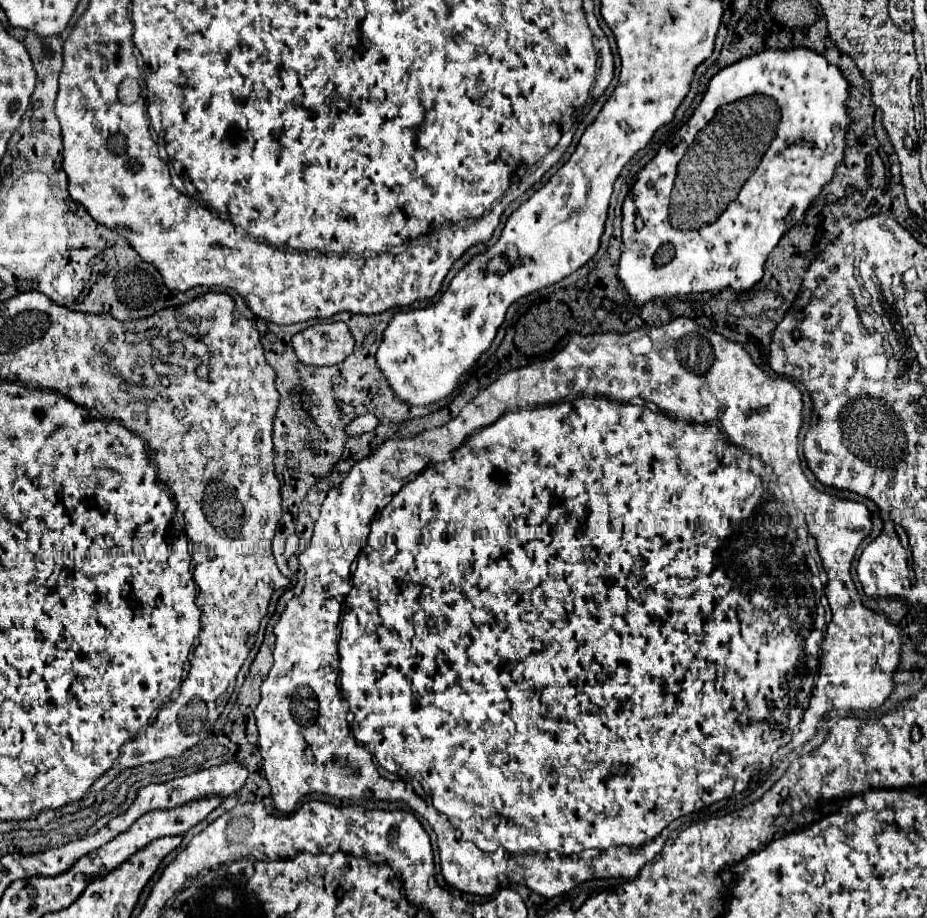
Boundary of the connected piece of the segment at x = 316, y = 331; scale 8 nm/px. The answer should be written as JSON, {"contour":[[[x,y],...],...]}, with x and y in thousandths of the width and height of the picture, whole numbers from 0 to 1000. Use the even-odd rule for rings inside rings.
{"contour":[[[369,350],[346,351],[315,367],[317,382],[326,395],[332,398],[365,398],[382,378],[382,367],[375,354]],[[328,380],[328,385],[324,385]]]}

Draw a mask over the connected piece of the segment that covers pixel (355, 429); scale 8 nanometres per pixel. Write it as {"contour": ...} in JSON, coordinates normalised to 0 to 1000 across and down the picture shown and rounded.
{"contour":[[[391,452],[391,454],[384,454],[375,465],[373,465],[373,472],[375,474],[391,474],[395,469],[401,469],[410,459],[403,454],[403,452]]]}

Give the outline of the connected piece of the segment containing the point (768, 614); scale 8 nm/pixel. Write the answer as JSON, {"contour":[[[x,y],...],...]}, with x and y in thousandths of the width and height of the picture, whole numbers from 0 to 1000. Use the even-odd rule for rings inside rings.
{"contour":[[[731,345],[731,347],[727,347],[727,350],[723,350],[723,352],[718,352],[718,354],[712,354],[712,356],[699,356],[699,358],[686,358],[686,361],[680,361],[680,363],[673,363],[673,365],[671,365],[671,363],[662,363],[662,361],[658,361],[658,363],[643,363],[643,365],[617,365],[617,369],[615,369],[615,371],[613,371],[613,374],[611,374],[611,376],[608,376],[608,380],[604,380],[604,382],[602,382],[602,385],[600,385],[600,387],[595,387],[595,389],[593,389],[593,391],[583,391],[583,393],[576,393],[576,395],[572,395],[572,398],[567,398],[567,400],[561,400],[561,402],[552,402],[552,404],[548,404],[548,406],[544,406],[544,408],[539,408],[539,411],[537,411],[537,413],[535,413],[535,415],[533,415],[533,417],[531,417],[531,419],[526,419],[526,422],[524,422],[524,424],[520,424],[520,426],[518,426],[518,428],[516,428],[516,430],[513,430],[513,432],[511,432],[511,435],[509,435],[509,437],[507,437],[507,439],[505,439],[505,441],[503,441],[503,443],[501,443],[501,446],[498,446],[498,448],[496,448],[496,450],[494,450],[494,452],[492,452],[492,454],[490,454],[490,456],[488,456],[488,459],[483,459],[483,461],[481,461],[481,463],[477,463],[477,465],[468,465],[468,467],[464,467],[464,469],[457,469],[457,472],[453,472],[453,474],[449,474],[449,476],[440,476],[440,478],[421,478],[421,480],[416,480],[416,483],[414,483],[414,485],[412,485],[412,487],[410,487],[410,489],[408,489],[408,493],[403,493],[403,496],[399,496],[399,498],[395,498],[395,500],[391,500],[391,502],[386,502],[386,504],[384,504],[384,507],[382,507],[382,509],[380,509],[380,513],[378,513],[378,515],[375,515],[375,520],[373,520],[373,522],[371,522],[371,524],[369,524],[369,526],[367,526],[367,531],[360,531],[360,533],[356,533],[356,535],[354,535],[354,539],[352,539],[352,544],[350,544],[350,550],[347,550],[347,559],[345,559],[345,563],[343,563],[343,568],[341,568],[341,572],[339,572],[339,583],[337,583],[337,592],[334,592],[334,594],[332,594],[332,596],[330,596],[330,600],[328,600],[328,602],[324,602],[324,605],[321,605],[321,609],[324,609],[324,613],[326,613],[326,618],[328,618],[328,622],[330,622],[330,637],[328,637],[328,644],[326,644],[326,648],[321,648],[321,650],[319,650],[319,653],[317,653],[317,655],[313,655],[313,657],[311,657],[311,659],[309,659],[309,663],[306,663],[306,668],[304,668],[304,670],[302,670],[302,676],[300,676],[300,681],[298,681],[298,683],[296,683],[296,692],[298,692],[298,705],[296,705],[296,724],[293,724],[293,729],[291,729],[291,733],[289,733],[289,737],[287,737],[287,740],[285,740],[285,744],[283,744],[283,761],[280,761],[280,766],[278,766],[278,770],[276,770],[276,772],[274,772],[274,781],[276,781],[276,790],[278,790],[278,796],[280,796],[280,822],[283,822],[283,827],[285,827],[285,842],[287,842],[287,849],[289,849],[289,853],[291,853],[291,857],[293,857],[293,870],[296,870],[296,875],[298,875],[298,881],[300,881],[300,883],[304,883],[304,886],[313,886],[313,883],[315,883],[315,881],[317,881],[317,879],[319,879],[319,877],[321,877],[321,874],[323,874],[323,873],[324,873],[324,871],[325,871],[325,870],[326,870],[326,868],[328,868],[328,867],[330,867],[330,866],[332,866],[332,865],[335,865],[335,864],[340,864],[340,863],[341,863],[341,864],[346,864],[346,865],[352,865],[352,866],[355,866],[355,867],[359,867],[359,868],[362,868],[362,869],[366,869],[366,870],[370,870],[370,869],[373,869],[373,870],[380,870],[380,869],[382,869],[382,868],[388,868],[388,866],[393,866],[393,864],[394,864],[394,865],[395,865],[395,864],[396,864],[396,863],[397,863],[397,862],[398,862],[398,861],[399,861],[399,862],[401,862],[401,864],[402,864],[402,865],[403,865],[403,866],[406,866],[406,870],[419,870],[419,873],[436,873],[436,875],[440,875],[440,877],[442,877],[442,879],[444,879],[444,881],[447,881],[447,883],[449,883],[449,886],[451,886],[451,888],[455,888],[455,890],[457,890],[457,892],[460,892],[460,894],[462,894],[462,897],[464,897],[464,901],[466,901],[466,903],[468,903],[468,907],[470,907],[470,910],[472,910],[472,925],[475,925],[475,942],[477,942],[477,953],[479,953],[479,958],[481,958],[481,962],[483,962],[483,964],[488,964],[488,966],[492,966],[492,968],[496,968],[496,971],[503,971],[503,973],[513,973],[513,975],[519,975],[519,976],[528,976],[528,975],[531,975],[531,974],[533,974],[533,973],[534,973],[534,972],[535,972],[535,971],[536,971],[536,969],[537,969],[537,968],[538,968],[538,966],[544,966],[544,962],[563,962],[563,964],[567,964],[567,966],[572,966],[572,968],[574,968],[574,971],[576,971],[576,973],[580,973],[580,975],[585,975],[585,977],[600,977],[600,975],[606,975],[606,973],[613,973],[613,968],[617,968],[617,966],[621,966],[621,964],[624,964],[624,962],[628,962],[628,960],[634,960],[634,958],[658,958],[658,955],[675,955],[675,958],[682,958],[682,955],[686,955],[686,951],[688,951],[688,949],[690,949],[690,947],[693,947],[693,944],[695,944],[695,940],[699,940],[699,938],[703,938],[703,936],[706,936],[706,934],[708,934],[708,931],[710,931],[710,929],[712,929],[712,923],[714,923],[714,918],[712,918],[712,916],[710,916],[710,914],[708,914],[708,916],[706,916],[706,918],[699,918],[699,916],[703,916],[703,914],[706,914],[706,912],[710,912],[710,910],[712,910],[712,905],[714,905],[714,903],[716,903],[716,901],[721,901],[721,899],[723,899],[723,897],[725,897],[725,894],[727,894],[727,892],[731,892],[731,890],[736,890],[736,888],[742,888],[742,886],[749,886],[749,883],[755,883],[755,881],[757,881],[757,879],[764,879],[764,877],[768,877],[768,875],[772,875],[772,873],[779,873],[779,870],[785,870],[785,868],[790,868],[790,866],[794,866],[794,864],[800,864],[800,862],[803,862],[803,859],[805,859],[805,857],[807,857],[807,855],[809,855],[809,851],[813,851],[813,849],[818,849],[818,842],[820,842],[820,840],[822,840],[822,836],[828,836],[828,833],[831,833],[831,827],[833,827],[833,822],[835,822],[835,818],[837,818],[837,816],[839,816],[839,814],[841,814],[841,812],[844,812],[844,807],[846,807],[846,796],[848,796],[848,790],[850,790],[850,785],[852,785],[852,777],[854,777],[854,770],[857,770],[857,772],[859,772],[859,775],[867,775],[867,764],[869,764],[869,761],[872,761],[872,757],[874,757],[874,753],[876,753],[876,744],[878,744],[878,735],[880,735],[880,733],[882,733],[882,714],[885,714],[885,700],[887,700],[887,687],[889,687],[889,683],[891,683],[891,676],[889,676],[889,659],[887,659],[887,646],[889,646],[889,637],[887,637],[887,633],[885,633],[885,622],[882,622],[882,615],[880,615],[880,609],[878,609],[878,607],[876,607],[876,605],[874,605],[874,596],[872,596],[872,578],[874,578],[874,583],[876,583],[876,585],[878,585],[878,589],[880,589],[880,600],[882,600],[882,602],[885,602],[885,609],[887,609],[887,613],[888,613],[888,619],[889,619],[889,620],[891,620],[891,626],[893,626],[893,637],[891,637],[891,646],[893,646],[893,657],[895,657],[895,663],[898,663],[898,676],[895,676],[895,681],[893,681],[893,685],[891,685],[891,694],[889,694],[889,703],[887,703],[887,714],[885,714],[885,740],[882,740],[882,746],[880,746],[880,748],[878,748],[878,753],[876,753],[876,764],[874,764],[874,770],[872,770],[872,775],[869,775],[869,777],[867,777],[867,781],[865,781],[865,785],[863,785],[863,788],[861,788],[861,794],[859,794],[859,796],[857,796],[857,801],[855,801],[855,803],[854,803],[854,814],[859,814],[859,812],[865,812],[865,809],[869,809],[869,807],[872,807],[872,805],[874,805],[874,803],[878,803],[878,801],[880,801],[880,790],[882,790],[882,785],[885,785],[885,783],[887,783],[887,779],[889,779],[889,777],[893,777],[893,775],[898,775],[898,772],[921,772],[921,775],[926,775],[926,772],[928,772],[928,775],[936,775],[936,772],[947,772],[947,770],[949,770],[949,768],[951,768],[951,766],[954,766],[954,764],[956,764],[956,761],[958,761],[958,757],[960,757],[960,755],[962,755],[962,751],[964,751],[964,742],[962,742],[962,737],[964,737],[964,731],[967,731],[967,727],[969,727],[969,722],[971,722],[971,703],[973,703],[973,698],[971,698],[971,694],[973,694],[973,687],[971,687],[971,685],[969,685],[969,683],[967,683],[967,681],[962,681],[962,679],[960,679],[960,676],[958,676],[958,674],[956,674],[956,670],[954,670],[954,668],[943,668],[943,666],[939,666],[939,663],[936,663],[936,661],[932,661],[932,659],[930,659],[930,655],[928,655],[928,648],[926,648],[926,644],[923,644],[923,639],[921,639],[921,633],[919,633],[919,626],[917,626],[917,618],[919,618],[919,609],[921,609],[921,602],[923,602],[923,598],[926,598],[926,594],[928,594],[928,592],[930,592],[930,589],[932,589],[932,587],[934,587],[934,585],[936,585],[936,583],[939,583],[939,576],[941,576],[941,568],[939,568],[939,559],[936,559],[936,554],[934,554],[934,550],[930,550],[930,548],[923,548],[923,546],[915,546],[915,544],[904,544],[904,541],[895,541],[895,539],[889,539],[889,537],[885,537],[885,535],[880,535],[880,533],[878,533],[878,531],[876,531],[876,528],[874,528],[874,526],[872,526],[872,522],[869,522],[869,517],[867,517],[867,513],[865,513],[865,509],[863,509],[863,498],[861,498],[861,469],[863,469],[863,465],[865,465],[865,430],[863,430],[863,426],[861,426],[861,422],[859,422],[859,419],[857,419],[857,417],[854,417],[854,415],[850,415],[850,413],[833,413],[833,411],[828,411],[828,408],[826,408],[826,406],[824,406],[824,404],[822,404],[822,402],[820,402],[820,400],[816,400],[816,398],[813,398],[813,393],[811,393],[811,389],[809,389],[809,387],[807,387],[807,385],[805,385],[805,382],[803,382],[803,378],[800,378],[800,376],[798,376],[798,374],[794,374],[794,371],[787,371],[787,369],[783,369],[783,367],[781,367],[781,365],[777,365],[777,363],[770,363],[770,361],[764,361],[764,358],[759,358],[759,356],[757,356],[757,354],[753,354],[753,352],[751,352],[751,350],[749,350],[749,347],[742,347],[742,345]],[[615,430],[652,430],[652,432],[624,432],[624,435],[617,435],[617,437],[606,437],[606,435],[611,435],[611,432],[615,432]],[[684,432],[693,432],[693,435],[697,435],[697,437],[701,437],[701,439],[706,439],[706,441],[708,441],[708,443],[710,443],[710,446],[712,446],[712,448],[703,448],[703,446],[699,446],[699,443],[697,443],[697,441],[682,441],[682,439],[677,439],[677,437],[680,437],[680,435],[684,435]],[[384,607],[386,607],[386,618],[384,618],[384,624],[382,624],[382,626],[380,626],[380,629],[378,629],[378,615],[380,615],[380,611],[382,611],[382,609],[384,609]],[[369,655],[371,655],[371,674],[369,674],[369,694],[367,694],[367,685],[365,685],[365,676],[367,676],[367,663],[369,663]],[[365,720],[367,720],[367,751],[365,751],[365,746],[362,746],[362,742],[365,742]],[[367,753],[369,753],[369,759],[371,759],[371,761],[373,761],[373,764],[375,764],[375,768],[378,768],[378,775],[380,775],[380,777],[382,777],[382,788],[380,788],[380,798],[382,798],[382,803],[384,803],[384,805],[382,805],[382,803],[380,803],[380,798],[379,798],[379,793],[378,793],[378,790],[375,790],[375,785],[373,785],[373,777],[375,777],[375,772],[373,772],[373,766],[371,766],[371,764],[369,764],[369,759],[367,759]],[[395,816],[397,816],[397,818],[399,818],[399,820],[401,820],[401,822],[403,822],[403,825],[406,825],[406,827],[408,827],[408,831],[410,831],[410,833],[412,833],[412,836],[414,836],[414,838],[416,838],[416,840],[421,840],[421,842],[427,842],[427,844],[431,844],[431,846],[434,846],[434,849],[449,849],[449,851],[451,851],[451,853],[453,853],[453,855],[455,855],[455,857],[457,857],[457,862],[460,862],[460,866],[464,866],[464,868],[466,868],[466,875],[468,875],[468,879],[470,879],[470,881],[468,881],[468,879],[466,879],[466,877],[464,877],[464,875],[462,875],[462,873],[457,873],[457,870],[455,870],[455,868],[453,868],[453,866],[451,866],[451,864],[449,864],[449,862],[447,862],[447,857],[444,857],[444,855],[442,855],[442,853],[440,853],[440,851],[436,851],[436,850],[433,850],[433,849],[430,849],[430,850],[427,850],[427,851],[419,851],[419,849],[416,849],[416,846],[412,846],[412,844],[410,844],[410,842],[409,842],[409,840],[408,840],[408,836],[407,836],[407,834],[406,834],[406,831],[403,831],[403,827],[401,827],[401,822],[399,822],[399,820],[397,820],[397,818],[395,818]],[[485,894],[488,894],[488,899],[490,899],[490,901],[492,901],[492,903],[496,903],[496,905],[498,905],[498,914],[501,914],[501,916],[498,916],[498,914],[496,914],[496,912],[492,912],[492,903],[490,903],[490,901],[488,901],[488,899],[485,899]],[[630,923],[632,923],[632,925],[654,925],[654,923],[658,923],[658,925],[654,925],[654,927],[647,927],[647,929],[645,929],[645,931],[641,931],[641,934],[639,934],[639,931],[604,931],[604,929],[626,929],[626,925],[630,925]],[[531,936],[544,936],[544,938],[542,938],[542,942],[537,942],[537,944],[533,944],[533,947],[531,947]]]}

